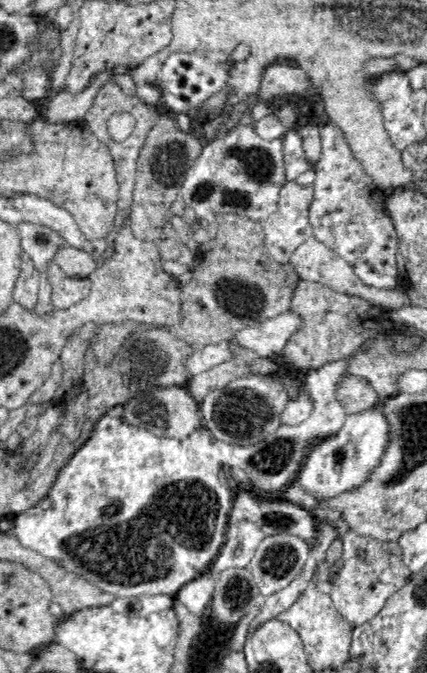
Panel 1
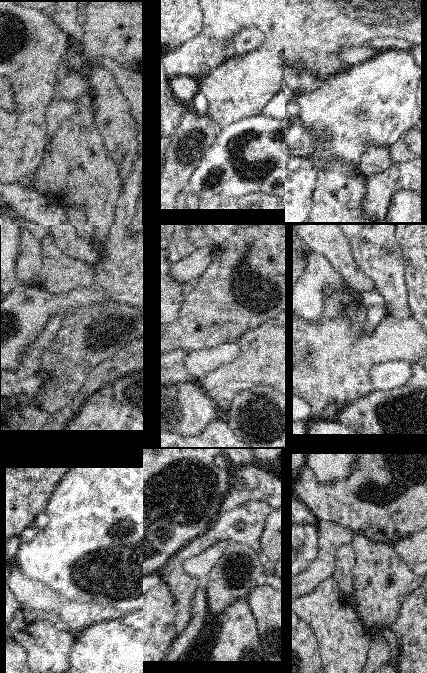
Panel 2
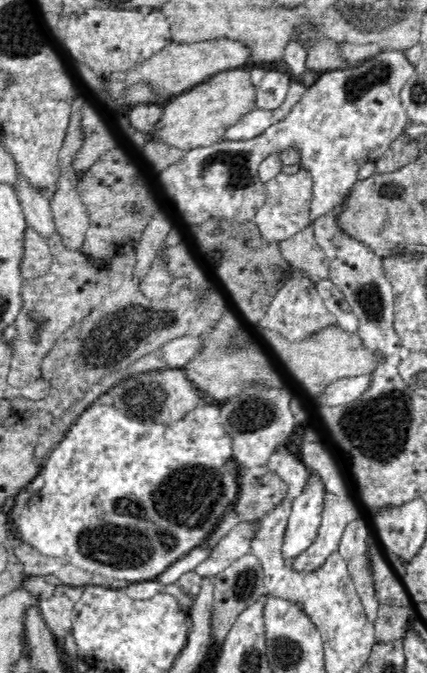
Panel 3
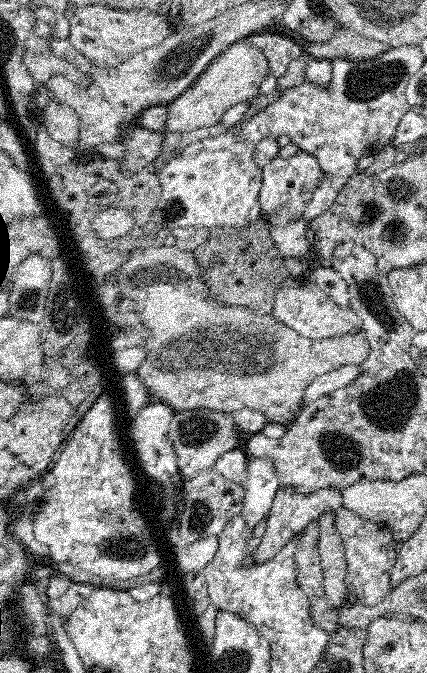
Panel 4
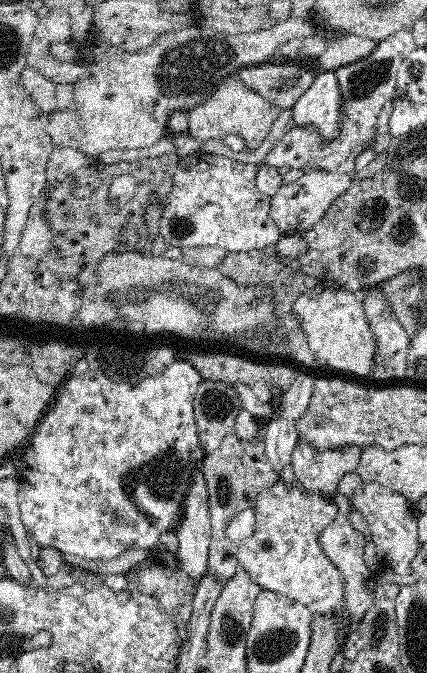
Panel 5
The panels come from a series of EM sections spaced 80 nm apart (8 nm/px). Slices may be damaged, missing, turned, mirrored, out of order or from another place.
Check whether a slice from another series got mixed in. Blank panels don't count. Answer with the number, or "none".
none

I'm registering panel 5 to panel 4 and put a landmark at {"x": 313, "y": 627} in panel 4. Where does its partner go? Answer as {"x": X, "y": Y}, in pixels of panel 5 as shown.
{"x": 358, "y": 603}

